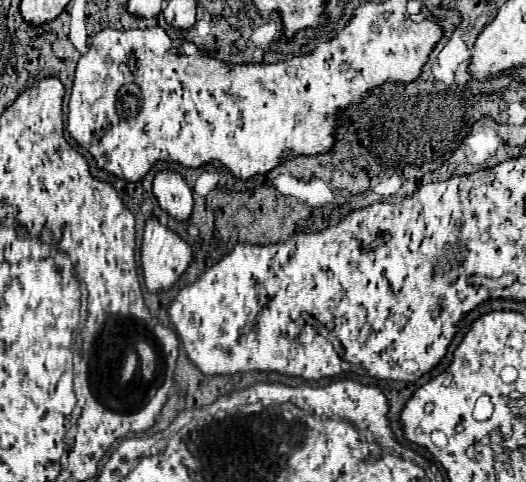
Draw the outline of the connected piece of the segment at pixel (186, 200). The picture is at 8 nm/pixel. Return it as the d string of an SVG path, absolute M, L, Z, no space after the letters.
M158 171L152 183L152 193L158 205L178 221L186 221L192 213L192 189L180 173Z

